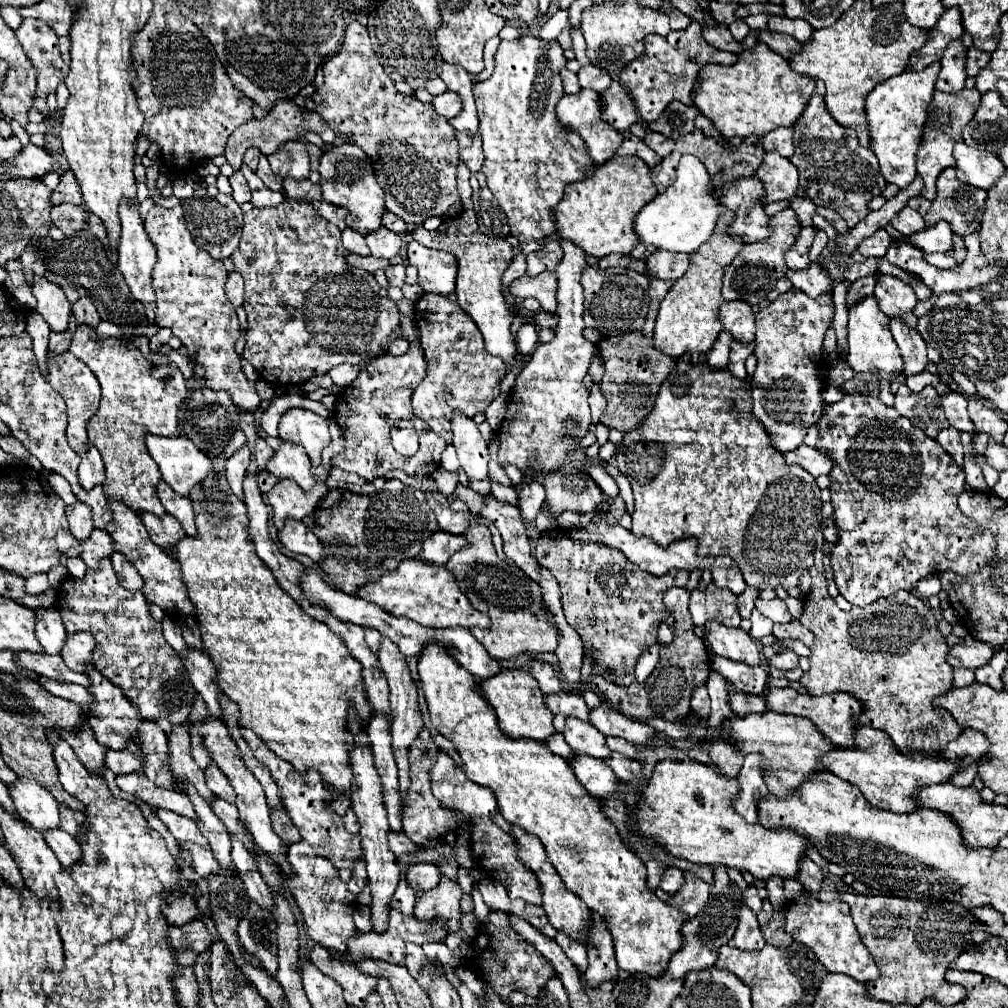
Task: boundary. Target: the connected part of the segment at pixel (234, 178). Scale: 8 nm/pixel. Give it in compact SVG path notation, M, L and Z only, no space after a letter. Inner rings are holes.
M234 172L232 176L230 176L230 184L232 184L232 196L234 196L234 200L238 202L238 204L244 204L244 202L250 202L250 196L252 194L248 194L248 184L246 184L246 178L240 174L240 172Z

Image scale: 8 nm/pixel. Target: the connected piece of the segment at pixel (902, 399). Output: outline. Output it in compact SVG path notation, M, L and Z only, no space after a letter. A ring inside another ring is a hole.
M900 384L894 408L916 428L924 430L930 438L936 438L940 430L948 428L948 418L944 414L944 408L940 406L940 396L936 394L936 390L930 390L932 386L924 386L922 392L912 392L906 384Z

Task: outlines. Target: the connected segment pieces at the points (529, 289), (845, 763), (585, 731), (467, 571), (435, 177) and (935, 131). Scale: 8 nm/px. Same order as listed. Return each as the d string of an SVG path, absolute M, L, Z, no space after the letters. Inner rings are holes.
M554 272L538 274L536 278L526 274L514 280L508 286L508 292L518 298L536 298L544 312L556 312L558 302L556 302L556 274Z
M858 726L856 730L856 748L838 748L822 758L824 766L840 776L842 780L854 784L860 788L864 798L882 810L890 812L912 812L920 808L920 802L916 802L916 790L920 786L930 784L942 784L950 782L950 778L958 772L960 762L944 760L944 758L912 758L896 750L888 734L882 730L870 728L870 726Z
M568 718L568 724L564 728L564 738L568 746L572 746L572 750L578 754L588 754L588 756L602 758L602 760L612 754L612 750L606 746L606 736L600 734L588 722Z
M472 522L464 536L468 538L470 546L458 550L446 562L446 568L456 574L456 580L468 596L468 600L472 602L472 606L480 612L486 612L492 618L492 626L488 630L470 630L474 638L486 646L488 654L504 660L510 660L526 652L556 652L560 632L554 624L554 618L550 618L552 612L544 608L540 586L536 586L536 582L532 582L520 568L512 568L498 560L492 536L486 526Z
M358 22L348 24L348 28L344 30L344 44L342 44L342 48L338 50L338 54L334 54L332 58L328 58L328 60L324 62L322 72L324 72L324 84L322 84L320 88L316 88L316 92L312 94L312 100L314 100L314 104L316 104L316 112L332 126L332 130L334 130L338 136L348 136L356 146L360 146L360 148L372 158L372 164L374 164L376 178L378 178L380 186L386 184L386 208L388 208L390 212L394 212L396 216L400 216L400 218L406 220L408 224L420 226L420 224L424 224L424 220L428 220L428 218L432 218L432 216L444 216L450 206L454 206L454 204L460 202L460 196L458 196L458 190L456 190L456 166L458 166L458 160L460 160L460 158L458 158L456 128L454 128L446 118L440 118L440 116L434 112L432 104L424 104L424 102L420 102L418 98L404 96L404 94L400 94L400 92L396 90L394 82L384 74L382 66L378 64L376 54L374 54L374 50L372 50L372 44L370 44L370 38L368 38L368 32L366 32L366 28L364 28L362 24L358 24Z
M964 88L956 94L934 92L934 98L928 106L928 122L926 122L926 130L924 130L924 140L916 154L916 168L926 186L922 194L928 200L934 200L934 196L936 196L938 174L948 166L956 166L956 160L952 158L954 144L962 140L962 130L972 120L972 114L976 114L976 106L980 106L980 98L982 98L982 94L976 88Z

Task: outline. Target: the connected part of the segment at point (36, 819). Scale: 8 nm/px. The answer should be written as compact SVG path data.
M18 778L12 786L8 786L8 790L20 818L32 828L38 832L60 828L60 804L44 786L30 778Z

